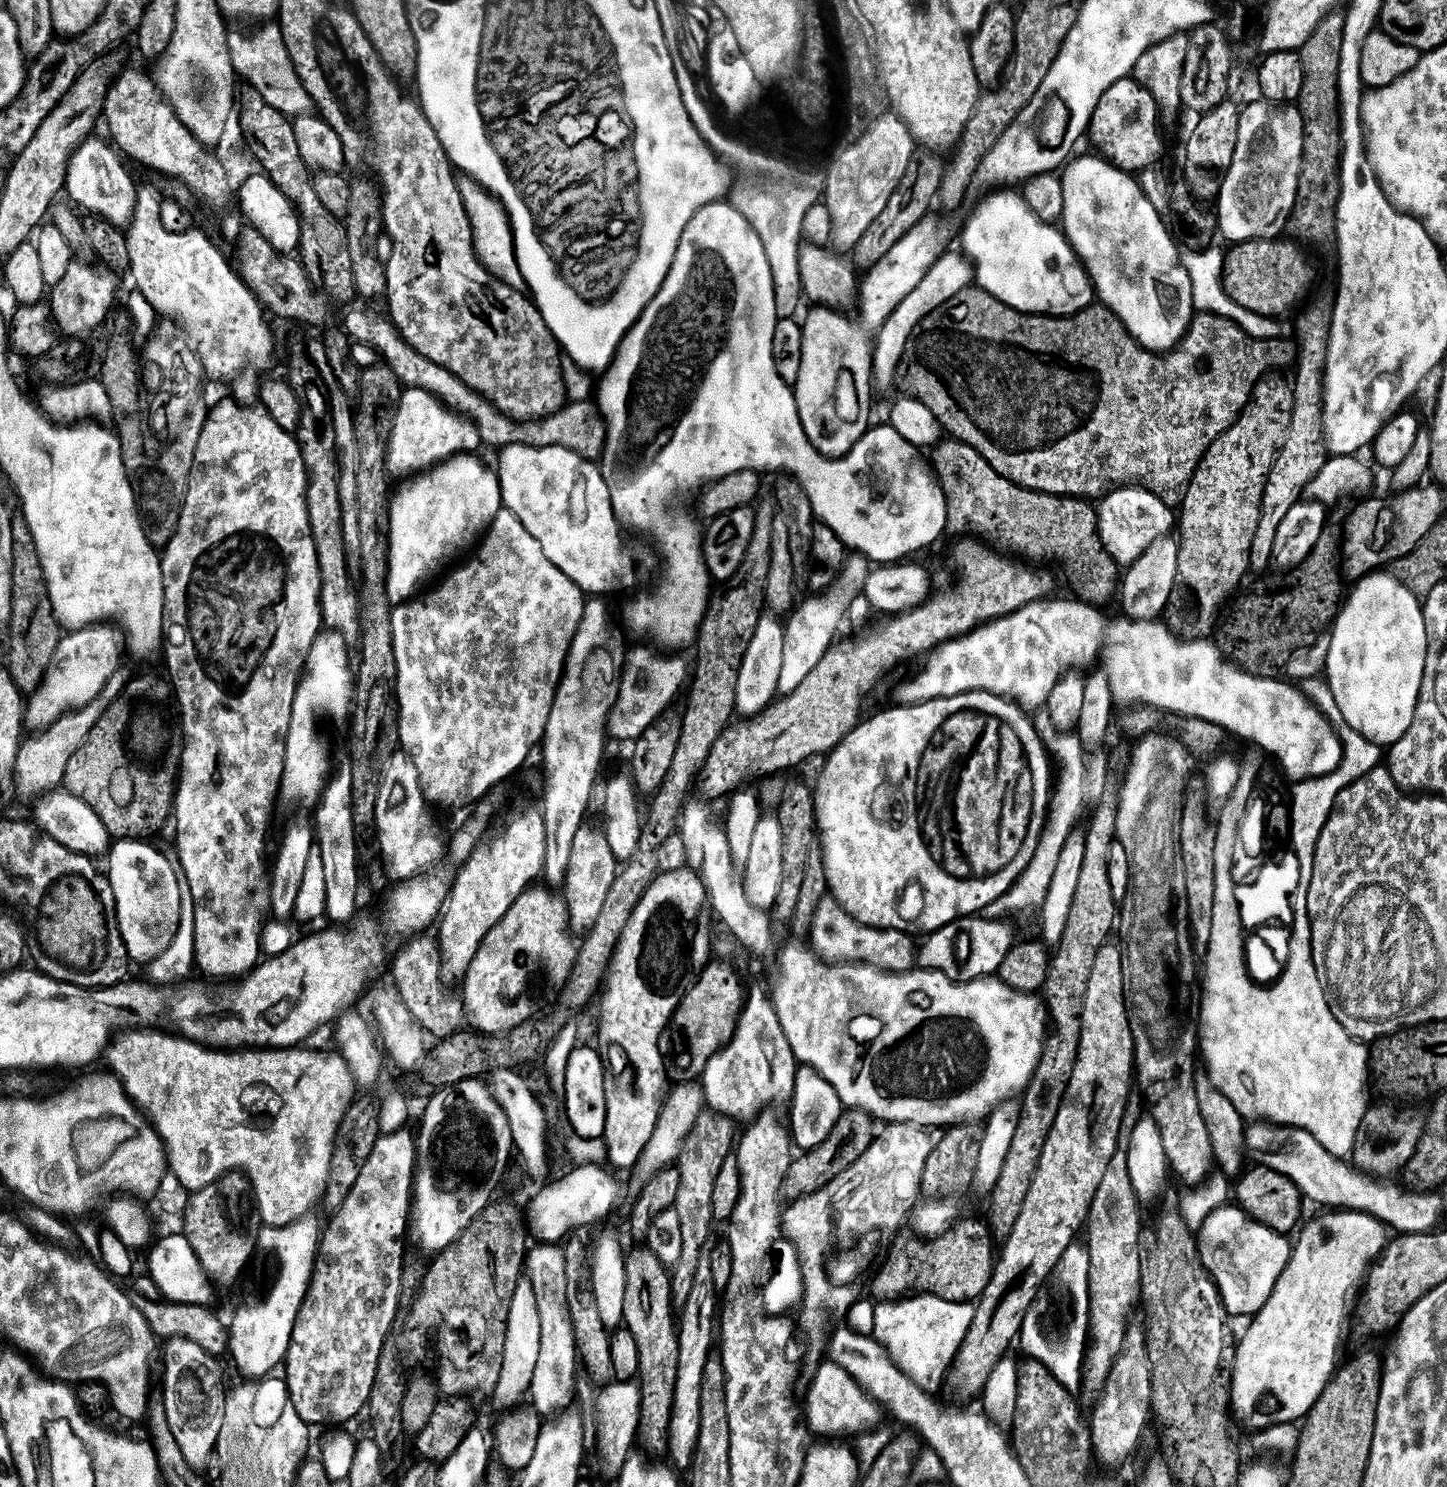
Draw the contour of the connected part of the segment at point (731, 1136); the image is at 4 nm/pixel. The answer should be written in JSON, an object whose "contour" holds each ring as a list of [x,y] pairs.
{"contour":[[[715,1110],[701,1112],[698,1122],[694,1122],[694,1130],[684,1143],[680,1152],[678,1167],[682,1174],[682,1183],[676,1199],[676,1210],[682,1222],[683,1249],[682,1258],[670,1268],[672,1274],[672,1307],[682,1310],[689,1301],[690,1293],[698,1273],[698,1262],[701,1261],[702,1250],[712,1239],[712,1224],[716,1220],[714,1214],[714,1186],[718,1182],[718,1174],[722,1170],[722,1162],[733,1155],[734,1145],[738,1140],[738,1128],[733,1117]]]}

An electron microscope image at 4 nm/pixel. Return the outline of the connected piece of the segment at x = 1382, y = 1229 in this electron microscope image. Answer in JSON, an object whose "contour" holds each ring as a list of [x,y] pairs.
{"contour":[[[1331,1211],[1303,1225],[1304,1233],[1300,1241],[1295,1241],[1292,1257],[1274,1286],[1274,1294],[1270,1294],[1262,1310],[1251,1317],[1252,1325],[1236,1348],[1236,1361],[1233,1364],[1231,1361],[1230,1412],[1248,1428],[1267,1430],[1277,1421],[1303,1421],[1316,1405],[1338,1367],[1336,1347],[1340,1344],[1340,1330],[1348,1310],[1348,1294],[1355,1286],[1356,1279],[1358,1284],[1362,1274],[1369,1271],[1370,1265],[1390,1243],[1389,1229],[1369,1212]]]}

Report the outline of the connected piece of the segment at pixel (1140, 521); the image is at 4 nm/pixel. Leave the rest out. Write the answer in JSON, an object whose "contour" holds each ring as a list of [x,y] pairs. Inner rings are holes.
{"contour":[[[1147,487],[1117,488],[1120,488],[1117,492],[1112,492],[1104,501],[1099,501],[1100,537],[1117,564],[1130,566],[1143,552],[1150,550],[1154,542],[1165,539],[1171,533],[1168,532],[1171,528],[1173,531],[1174,516],[1172,520],[1172,512],[1168,509],[1167,502],[1163,500],[1165,497]]]}

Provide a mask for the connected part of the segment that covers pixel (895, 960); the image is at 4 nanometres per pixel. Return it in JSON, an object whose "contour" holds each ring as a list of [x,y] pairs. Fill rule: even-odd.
{"contour":[[[825,902],[812,920],[810,944],[816,955],[826,962],[859,962],[871,964],[873,968],[883,968],[885,972],[910,972],[917,967],[918,944],[906,933],[899,928],[861,924],[843,906]]]}

